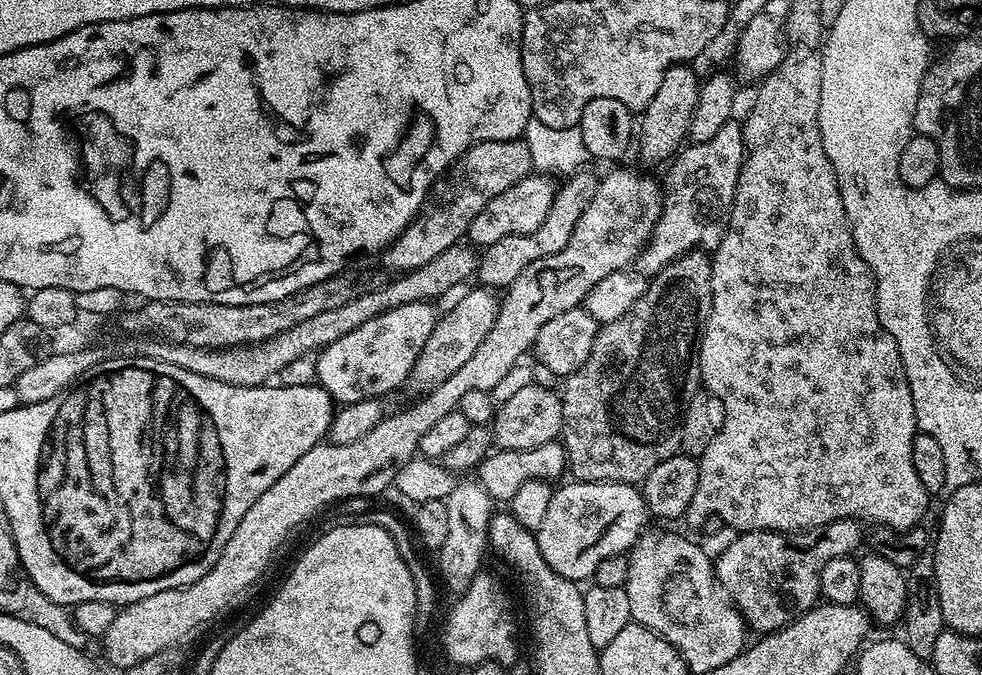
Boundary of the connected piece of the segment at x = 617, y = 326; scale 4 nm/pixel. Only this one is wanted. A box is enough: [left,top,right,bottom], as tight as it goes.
[560,250,712,485]

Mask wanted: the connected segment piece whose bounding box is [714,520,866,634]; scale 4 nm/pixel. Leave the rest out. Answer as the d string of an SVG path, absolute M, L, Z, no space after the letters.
M835 520L826 526L810 528L807 532L798 532L792 535L783 532L741 532L717 555L714 560L716 580L724 587L724 593L735 604L742 614L745 625L753 633L767 634L777 632L780 628L792 624L796 619L815 608L820 595L820 575L822 566L830 562L830 558L851 556L862 544L866 532L858 520Z

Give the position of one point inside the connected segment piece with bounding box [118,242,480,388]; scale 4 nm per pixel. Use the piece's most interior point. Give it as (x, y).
(252, 365)

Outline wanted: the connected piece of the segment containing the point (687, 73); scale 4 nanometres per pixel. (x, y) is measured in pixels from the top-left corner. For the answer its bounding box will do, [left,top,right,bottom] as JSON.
[638,64,701,165]

